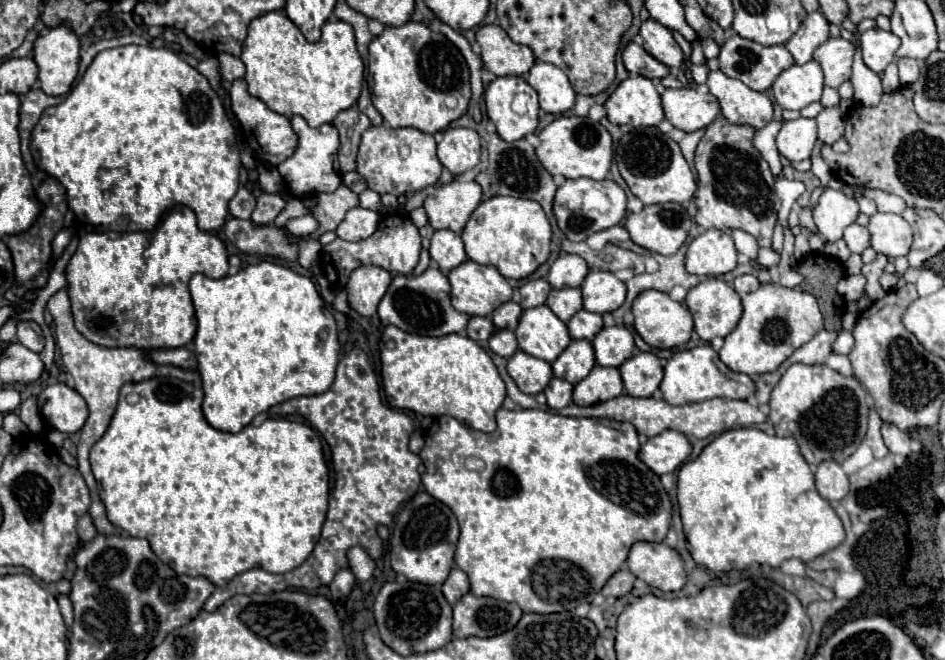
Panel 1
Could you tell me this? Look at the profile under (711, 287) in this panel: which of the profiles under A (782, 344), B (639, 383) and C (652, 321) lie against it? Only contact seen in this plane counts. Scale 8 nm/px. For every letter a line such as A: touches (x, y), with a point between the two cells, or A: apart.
A: touches (735, 326)
B: apart
C: touches (692, 317)

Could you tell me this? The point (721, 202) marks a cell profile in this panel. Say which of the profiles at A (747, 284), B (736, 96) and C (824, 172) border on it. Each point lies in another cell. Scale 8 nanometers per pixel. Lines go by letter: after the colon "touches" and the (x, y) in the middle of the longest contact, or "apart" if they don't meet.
A: apart
B: touches (739, 125)
C: apart

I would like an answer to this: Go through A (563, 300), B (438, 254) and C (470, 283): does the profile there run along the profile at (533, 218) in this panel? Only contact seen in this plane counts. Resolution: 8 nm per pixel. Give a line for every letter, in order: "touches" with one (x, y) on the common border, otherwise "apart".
A: apart
B: touches (464, 245)
C: touches (489, 265)

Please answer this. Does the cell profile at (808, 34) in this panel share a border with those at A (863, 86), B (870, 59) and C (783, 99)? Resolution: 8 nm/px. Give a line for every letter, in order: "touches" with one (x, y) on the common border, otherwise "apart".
A: apart
B: apart
C: touches (803, 63)

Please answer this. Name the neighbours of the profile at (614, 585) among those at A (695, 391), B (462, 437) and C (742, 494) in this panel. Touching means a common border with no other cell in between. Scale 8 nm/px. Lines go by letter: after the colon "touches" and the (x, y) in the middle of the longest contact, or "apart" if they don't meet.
A: apart
B: touches (612, 575)
C: apart

